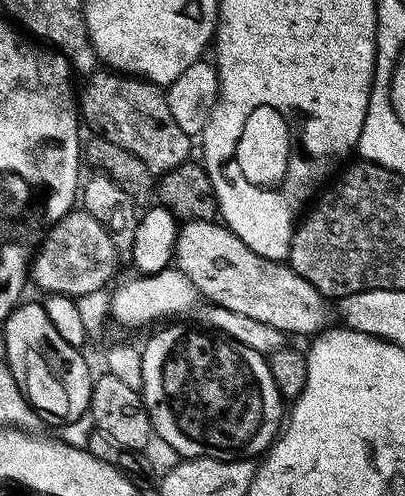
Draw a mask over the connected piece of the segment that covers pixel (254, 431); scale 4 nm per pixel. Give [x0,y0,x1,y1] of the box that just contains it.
[140,326,284,460]

